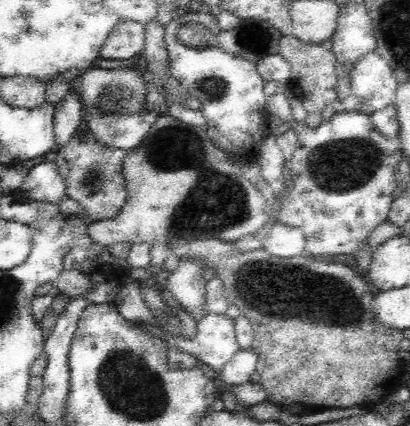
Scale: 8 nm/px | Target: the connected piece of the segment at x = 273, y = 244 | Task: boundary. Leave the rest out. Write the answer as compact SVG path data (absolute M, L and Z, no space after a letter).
M275 220L271 224L267 238L262 241L261 248L279 257L301 255L304 254L305 235L301 228L295 228Z

